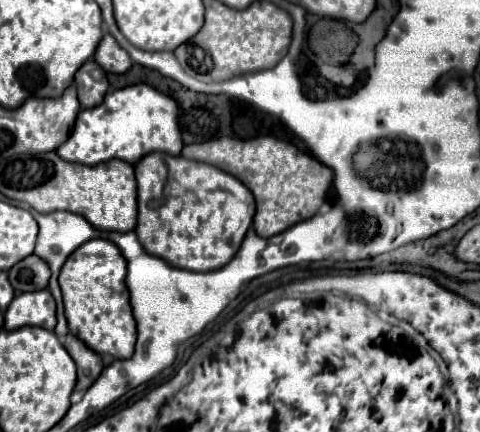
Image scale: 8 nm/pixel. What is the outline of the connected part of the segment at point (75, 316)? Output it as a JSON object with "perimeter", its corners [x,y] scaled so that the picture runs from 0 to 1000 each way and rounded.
{"perimeter":[[[194,551],[169,565],[131,611],[123,662],[131,676],[135,731],[144,769],[185,796],[202,819],[231,819],[235,829],[269,829],[285,787],[285,745],[260,657],[265,602],[248,574],[219,551]]]}

